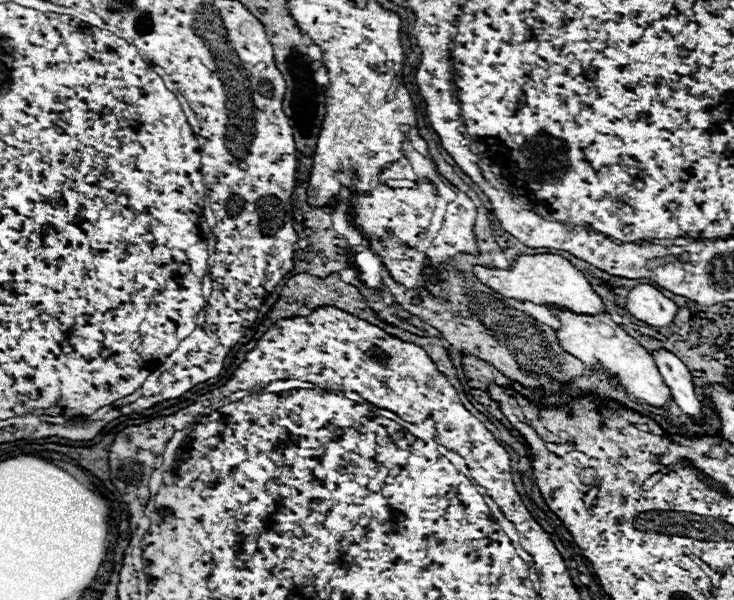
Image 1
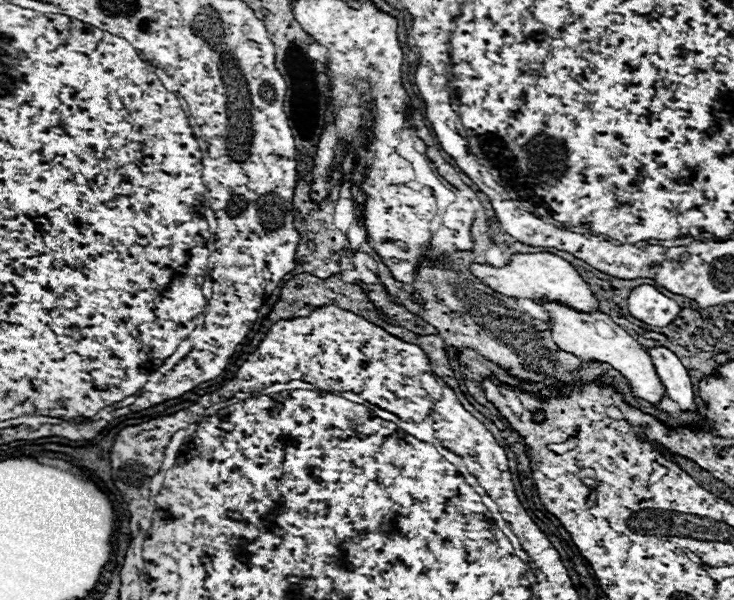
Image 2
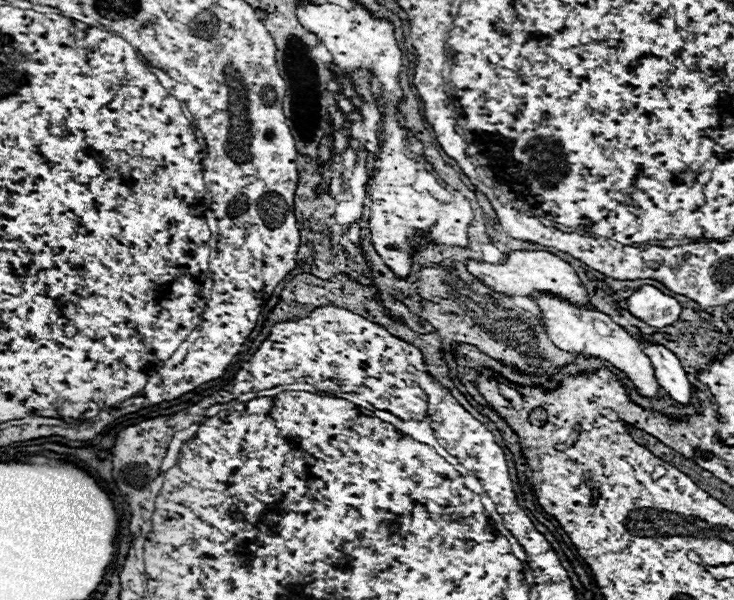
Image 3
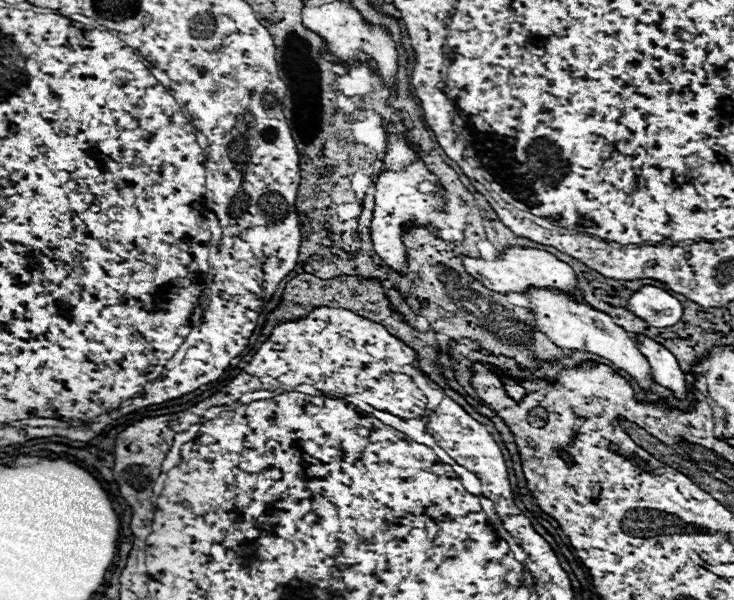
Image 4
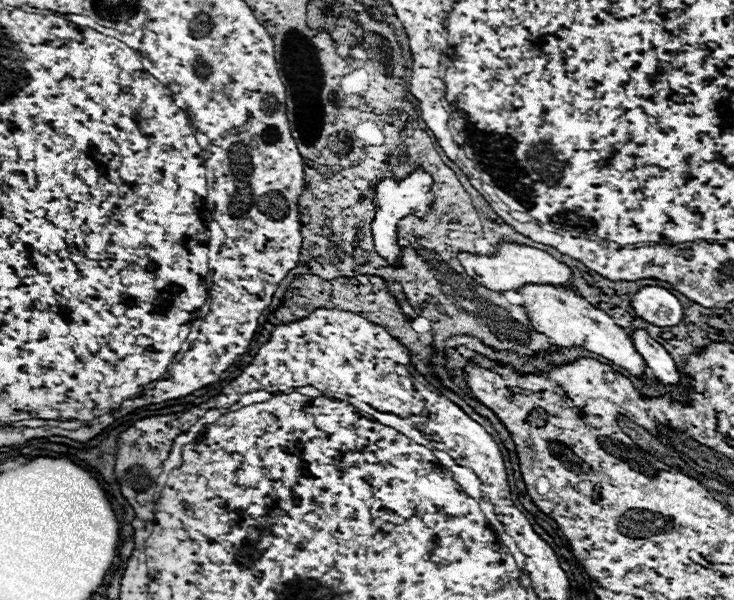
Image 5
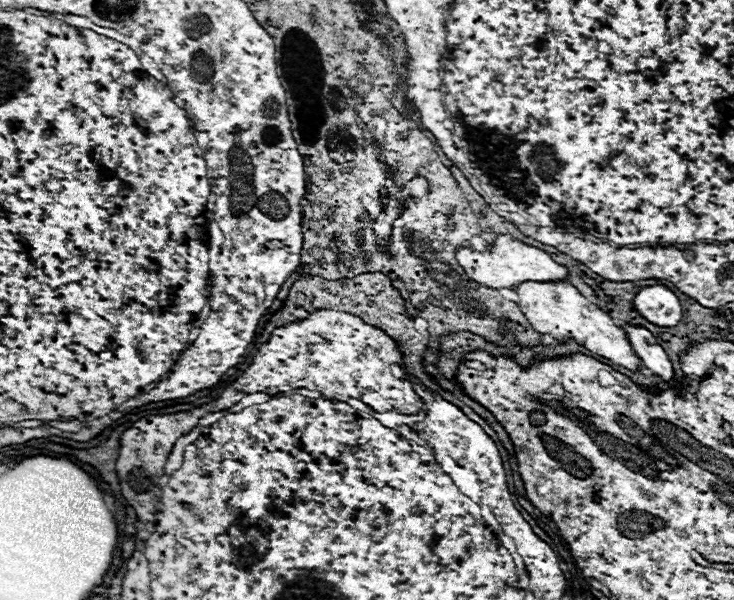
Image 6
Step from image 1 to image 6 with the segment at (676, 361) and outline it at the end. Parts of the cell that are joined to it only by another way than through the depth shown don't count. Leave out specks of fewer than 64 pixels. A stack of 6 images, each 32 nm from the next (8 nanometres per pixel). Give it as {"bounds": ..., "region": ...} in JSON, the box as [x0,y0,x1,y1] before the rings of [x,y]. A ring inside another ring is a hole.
{"bounds":[624,324,674,382],"region":[[[626,324],[624,332],[626,332],[626,338],[628,338],[632,350],[642,358],[644,368],[652,370],[656,376],[662,376],[662,380],[666,380],[666,382],[674,378],[672,362],[668,360],[668,354],[664,352],[664,348],[650,334],[650,330],[646,330],[644,326]]]}

